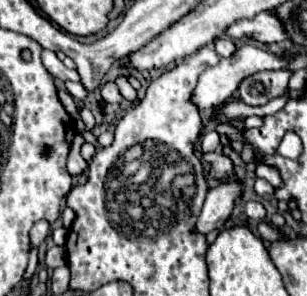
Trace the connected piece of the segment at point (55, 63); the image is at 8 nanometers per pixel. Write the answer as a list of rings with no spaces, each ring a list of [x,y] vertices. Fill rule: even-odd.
[[[43,50],[43,52],[41,52],[41,60],[43,60],[45,70],[47,70],[53,78],[59,78],[59,80],[75,80],[75,78],[77,78],[77,72],[75,72],[75,70],[69,70],[69,68],[55,56],[55,52]]]

